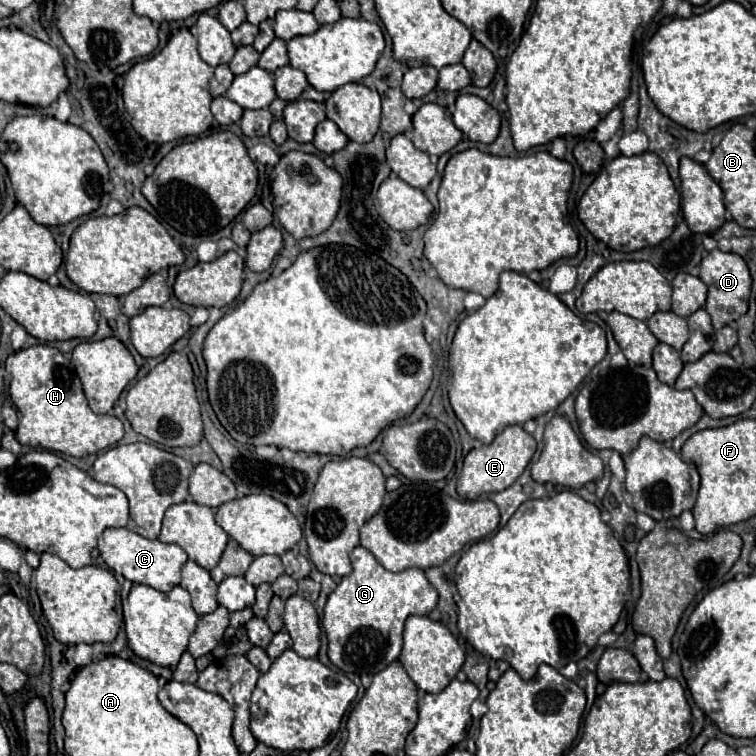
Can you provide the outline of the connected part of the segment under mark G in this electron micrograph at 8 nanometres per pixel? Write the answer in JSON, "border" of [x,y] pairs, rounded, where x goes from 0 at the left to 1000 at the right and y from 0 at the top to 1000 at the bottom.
{"border":[[[471,724],[463,731],[468,755],[434,787],[426,827],[434,840],[434,869],[458,890],[497,893],[526,872],[532,861],[532,829],[542,813],[566,813],[579,795],[577,779],[553,750],[529,758],[511,755],[495,734]]]}

